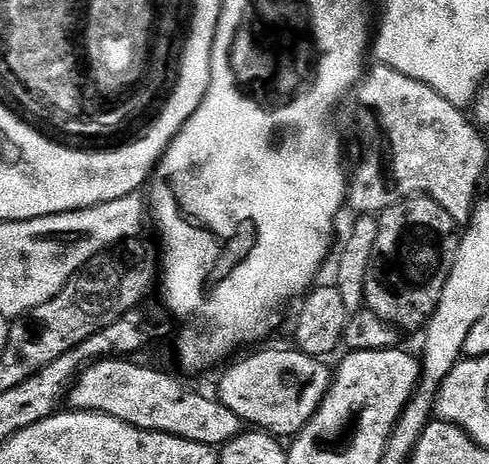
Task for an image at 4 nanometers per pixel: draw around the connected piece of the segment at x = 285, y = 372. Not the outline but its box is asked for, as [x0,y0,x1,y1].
[216,348,332,436]

